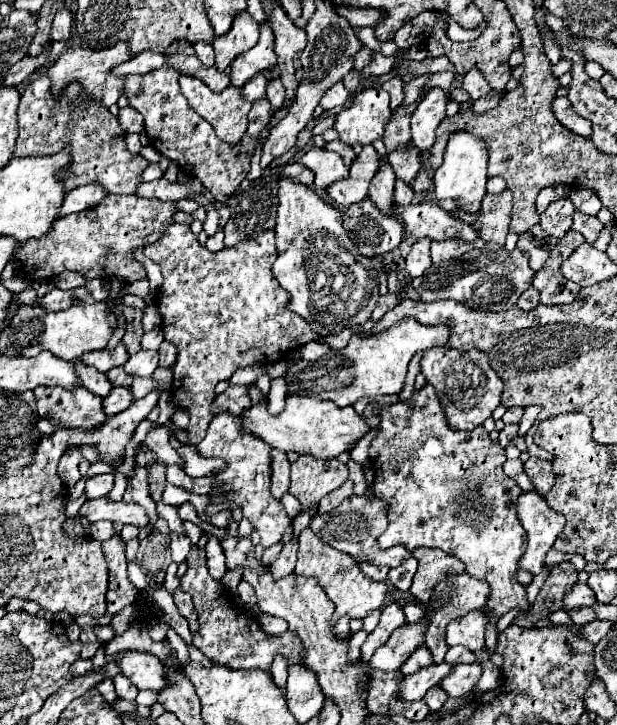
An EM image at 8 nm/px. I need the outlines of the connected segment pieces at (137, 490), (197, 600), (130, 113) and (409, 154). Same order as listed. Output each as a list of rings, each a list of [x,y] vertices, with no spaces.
[[[137,467],[137,471],[133,473],[131,481],[127,483],[123,501],[133,501],[133,503],[145,507],[145,511],[149,515],[149,521],[151,523],[157,521],[157,511],[155,511],[155,503],[149,495],[149,483],[147,483],[147,469],[145,467]]]
[[[193,545],[185,563],[187,573],[181,577],[181,589],[193,597],[193,605],[199,615],[199,629],[193,633],[193,645],[199,647],[205,657],[209,657],[217,665],[225,665],[231,669],[261,669],[269,673],[275,655],[283,655],[289,665],[305,661],[301,641],[295,635],[291,635],[289,631],[283,635],[265,633],[255,617],[251,617],[245,609],[239,611],[229,601],[229,593],[223,589],[223,583],[207,573],[207,557],[203,547]]]
[[[131,107],[119,109],[117,119],[125,133],[143,133],[143,115],[137,113],[135,109],[131,109]]]
[[[409,145],[405,149],[397,149],[395,153],[391,153],[387,157],[397,179],[401,179],[405,183],[411,183],[417,177],[417,171],[419,171],[419,153],[421,151],[417,151],[413,145]]]

